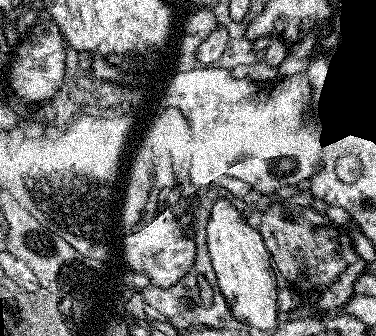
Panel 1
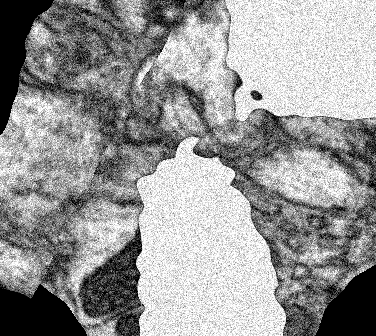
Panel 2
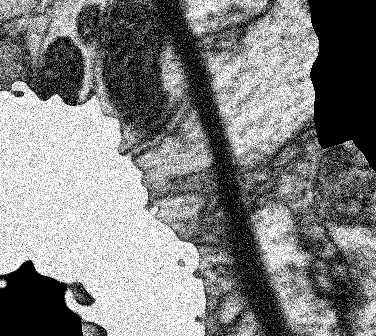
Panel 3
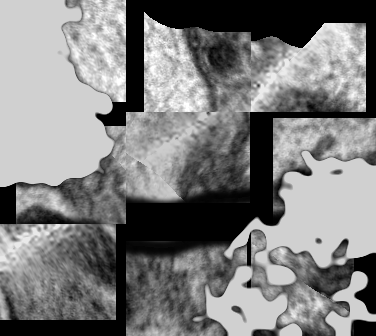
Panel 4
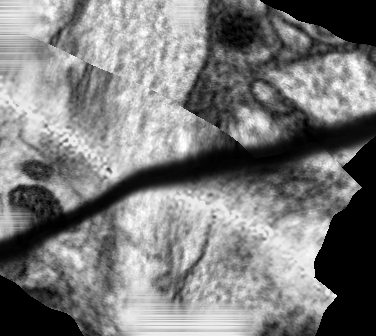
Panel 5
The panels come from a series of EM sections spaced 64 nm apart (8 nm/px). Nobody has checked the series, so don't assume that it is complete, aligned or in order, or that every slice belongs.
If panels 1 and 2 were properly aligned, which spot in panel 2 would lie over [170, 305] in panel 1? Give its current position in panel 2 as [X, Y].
[322, 249]

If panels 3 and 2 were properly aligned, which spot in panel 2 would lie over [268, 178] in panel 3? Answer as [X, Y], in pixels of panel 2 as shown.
[121, 107]

